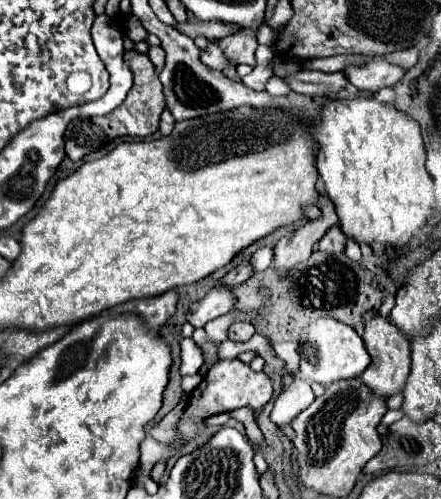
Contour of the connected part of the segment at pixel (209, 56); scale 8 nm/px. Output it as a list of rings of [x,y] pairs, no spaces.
[[[209,44],[209,48],[201,50],[201,62],[205,62],[209,68],[215,68],[215,70],[223,70],[225,66],[231,64],[231,62],[223,56],[221,48],[215,46],[215,44]]]

